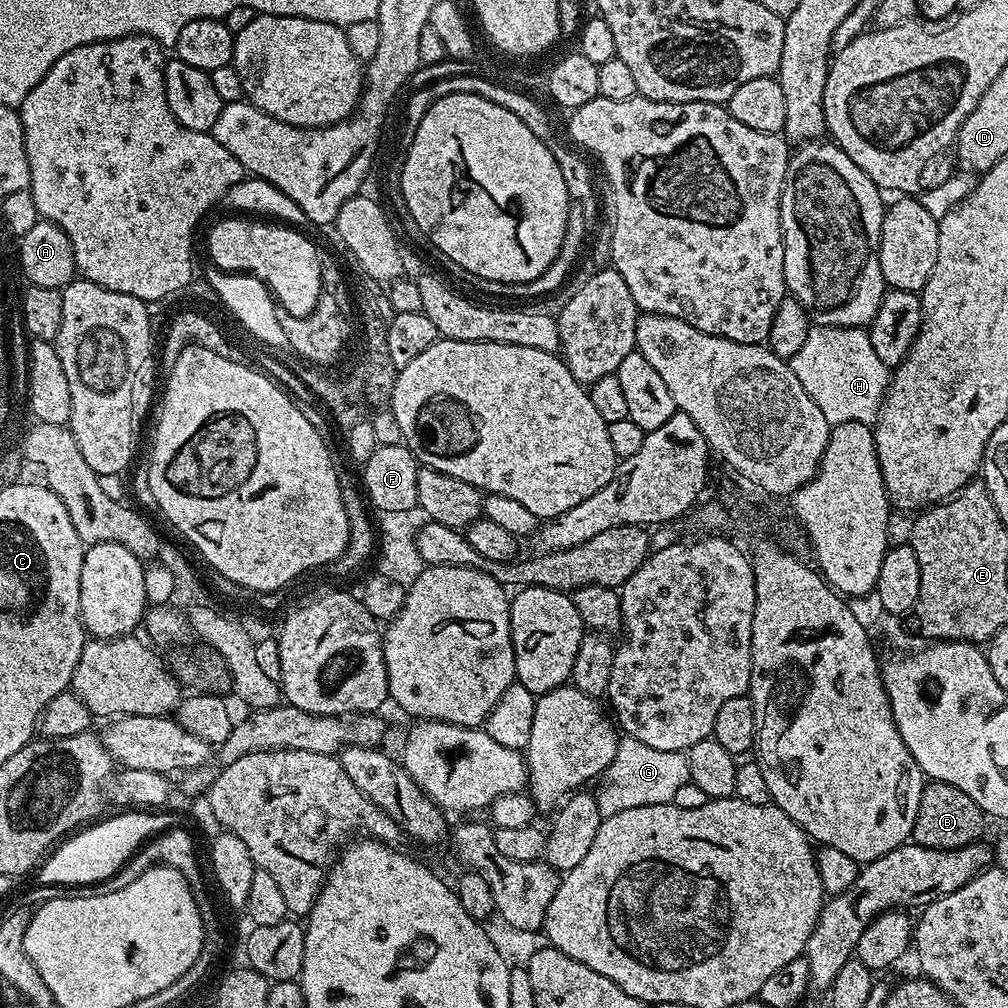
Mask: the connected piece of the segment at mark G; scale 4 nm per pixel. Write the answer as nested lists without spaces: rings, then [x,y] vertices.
[[[633,736],[619,741],[613,761],[602,775],[604,785],[595,793],[601,817],[613,816],[622,810],[634,810],[634,806],[671,804],[674,793],[690,781],[690,762],[683,752],[654,750],[646,742],[638,742]]]

